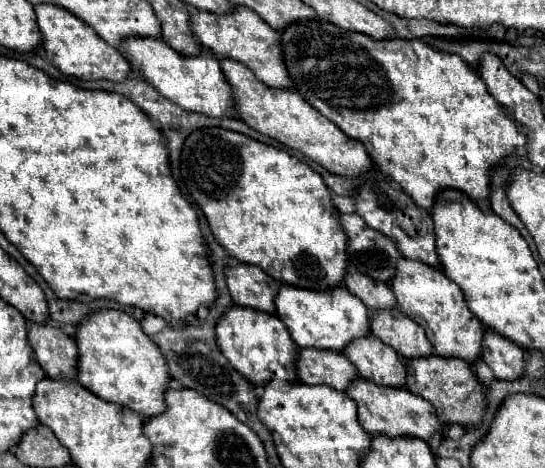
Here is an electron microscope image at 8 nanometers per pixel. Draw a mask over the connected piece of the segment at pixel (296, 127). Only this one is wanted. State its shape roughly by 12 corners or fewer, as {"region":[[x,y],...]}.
{"region":[[219,60],[239,120],[331,174],[373,168],[363,144],[297,92]]}

